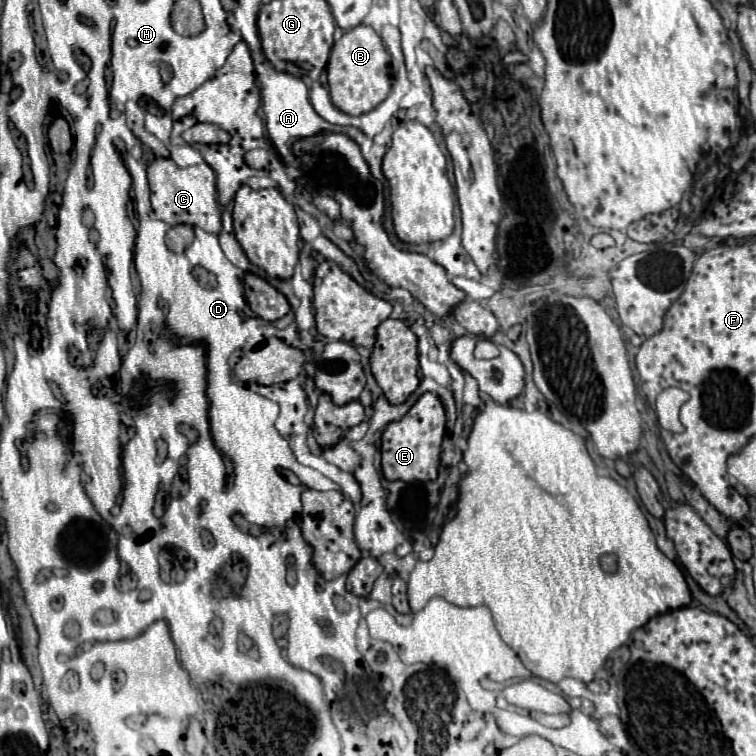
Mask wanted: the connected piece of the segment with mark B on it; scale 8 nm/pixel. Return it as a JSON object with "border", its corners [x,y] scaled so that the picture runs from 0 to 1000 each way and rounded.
{"border":[[[472,34],[451,48],[438,66],[433,85],[433,106],[440,138],[464,153],[478,153],[499,143],[520,114],[517,103],[517,71],[509,66],[504,48],[491,34]]]}

